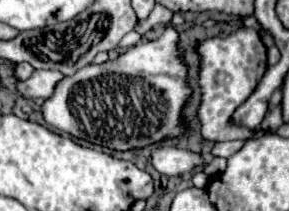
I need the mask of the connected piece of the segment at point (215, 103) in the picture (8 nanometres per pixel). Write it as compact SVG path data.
M253 28L237 30L227 38L205 38L197 42L199 54L199 88L201 88L201 106L197 118L201 124L201 136L207 142L225 142L225 140L249 140L255 136L253 128L239 126L233 122L233 112L255 92L259 80L267 70L267 48L261 42L261 36Z

